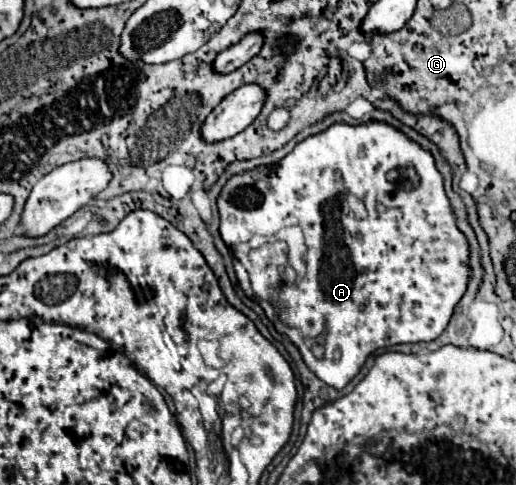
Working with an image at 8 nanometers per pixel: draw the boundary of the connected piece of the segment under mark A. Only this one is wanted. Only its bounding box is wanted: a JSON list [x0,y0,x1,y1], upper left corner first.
[217,122,469,390]

